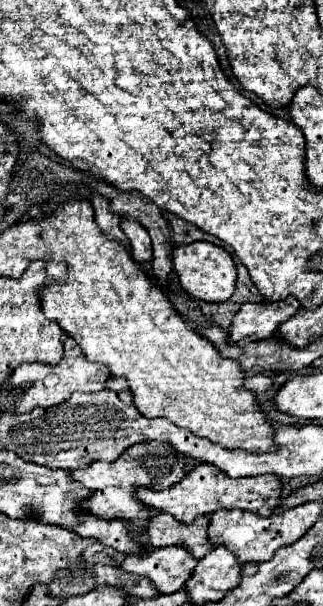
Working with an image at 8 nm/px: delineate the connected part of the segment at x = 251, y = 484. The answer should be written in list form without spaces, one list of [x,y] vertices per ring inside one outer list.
[[[199,464],[195,466],[183,482],[177,482],[161,492],[149,490],[147,486],[139,486],[135,490],[135,498],[143,502],[145,506],[151,506],[159,512],[167,512],[179,522],[193,522],[199,516],[213,514],[219,508],[239,508],[253,512],[257,516],[269,516],[275,506],[279,506],[279,494],[281,492],[281,480],[277,476],[257,476],[257,478],[229,478],[221,470],[217,470],[211,464]]]

